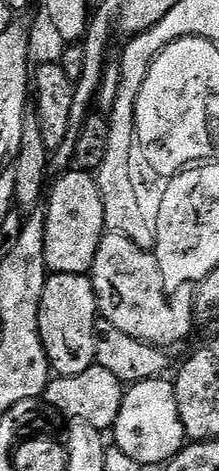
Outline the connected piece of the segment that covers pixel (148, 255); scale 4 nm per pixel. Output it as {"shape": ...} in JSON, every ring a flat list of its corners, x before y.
{"shape":[[107,232,100,239,92,280,101,320,132,339,155,347,178,345,194,329,194,290,189,285,182,285,169,293,153,252,141,249,122,233]]}

